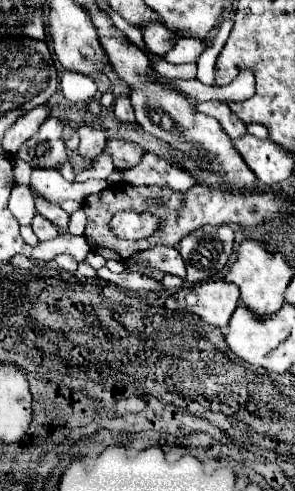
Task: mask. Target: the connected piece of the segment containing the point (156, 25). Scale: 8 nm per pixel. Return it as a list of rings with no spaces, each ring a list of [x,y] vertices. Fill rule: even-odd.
[[[149,22],[142,29],[142,35],[144,35],[144,43],[146,43],[146,49],[156,53],[156,55],[166,55],[178,37],[174,37],[174,33],[166,31],[166,27],[159,22]]]

